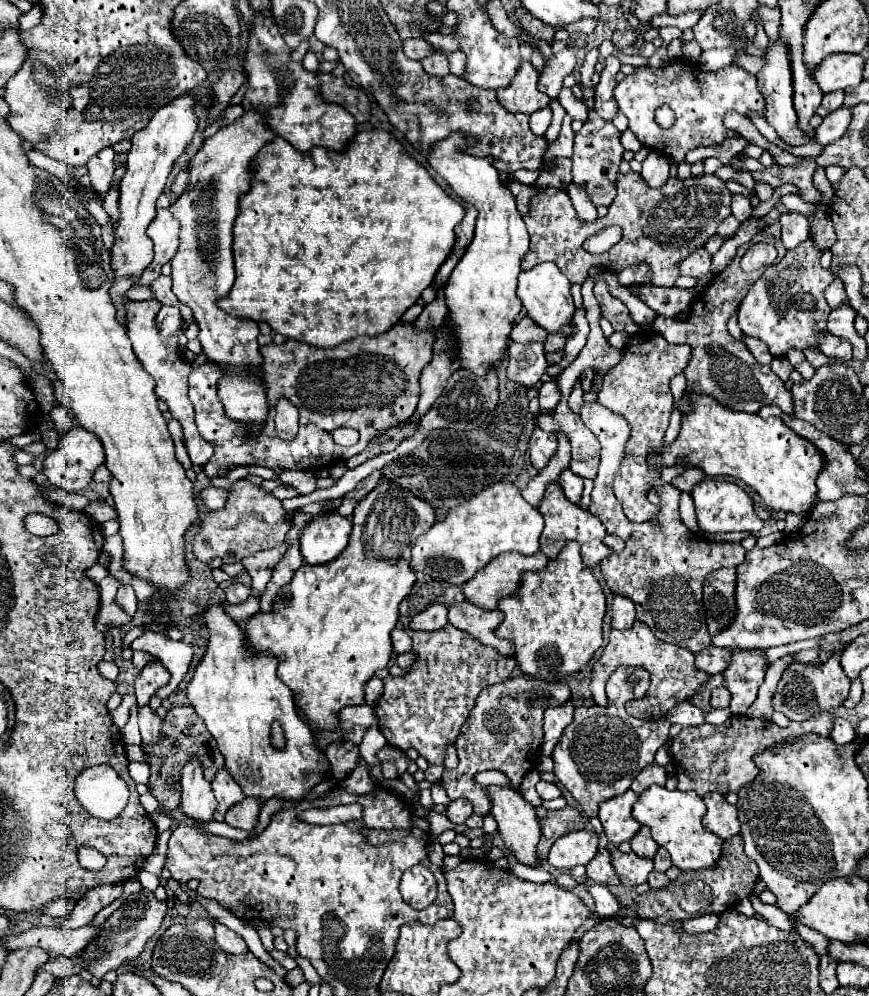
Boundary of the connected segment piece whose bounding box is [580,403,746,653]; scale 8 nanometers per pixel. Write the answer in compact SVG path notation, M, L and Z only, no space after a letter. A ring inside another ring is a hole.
M584 403L580 409L584 425L596 435L602 445L602 461L598 477L594 479L590 513L600 517L610 535L624 539L626 549L616 555L606 557L600 563L602 575L614 595L628 597L636 605L638 621L646 623L650 631L666 641L698 653L710 647L710 635L706 629L706 619L702 619L702 583L704 577L720 567L738 567L744 561L744 547L740 543L712 543L696 537L688 531L678 513L680 491L674 485L656 485L654 491L660 497L658 521L650 523L632 523L618 499L612 493L612 479L622 464L624 445L630 437L630 425L624 417L612 413L600 403ZM662 527L662 529L658 529Z

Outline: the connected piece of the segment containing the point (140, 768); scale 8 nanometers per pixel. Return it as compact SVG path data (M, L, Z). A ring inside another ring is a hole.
M130 761L128 764L128 772L137 784L148 785L150 778L150 766L148 763Z

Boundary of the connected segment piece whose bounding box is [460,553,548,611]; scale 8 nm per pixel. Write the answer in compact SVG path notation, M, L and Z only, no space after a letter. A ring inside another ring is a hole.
M504 553L500 557L494 557L494 561L480 569L460 589L466 601L492 611L496 609L498 599L512 595L514 589L518 589L524 571L540 571L546 567L546 563L548 559L544 557L544 553L536 553L530 557L524 557L520 553Z

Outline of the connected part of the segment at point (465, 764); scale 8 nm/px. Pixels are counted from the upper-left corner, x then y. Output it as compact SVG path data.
M514 677L502 683L490 685L482 689L476 699L474 709L470 711L468 721L462 725L462 731L456 739L460 763L456 769L446 769L442 775L442 787L446 789L448 797L460 799L466 797L478 815L490 813L490 797L486 787L474 781L476 773L486 769L502 771L510 779L510 789L518 791L522 777L536 767L540 755L540 743L544 737L542 731L542 715L548 707L560 707L570 699L570 687L562 681L548 683L538 681L534 677Z

